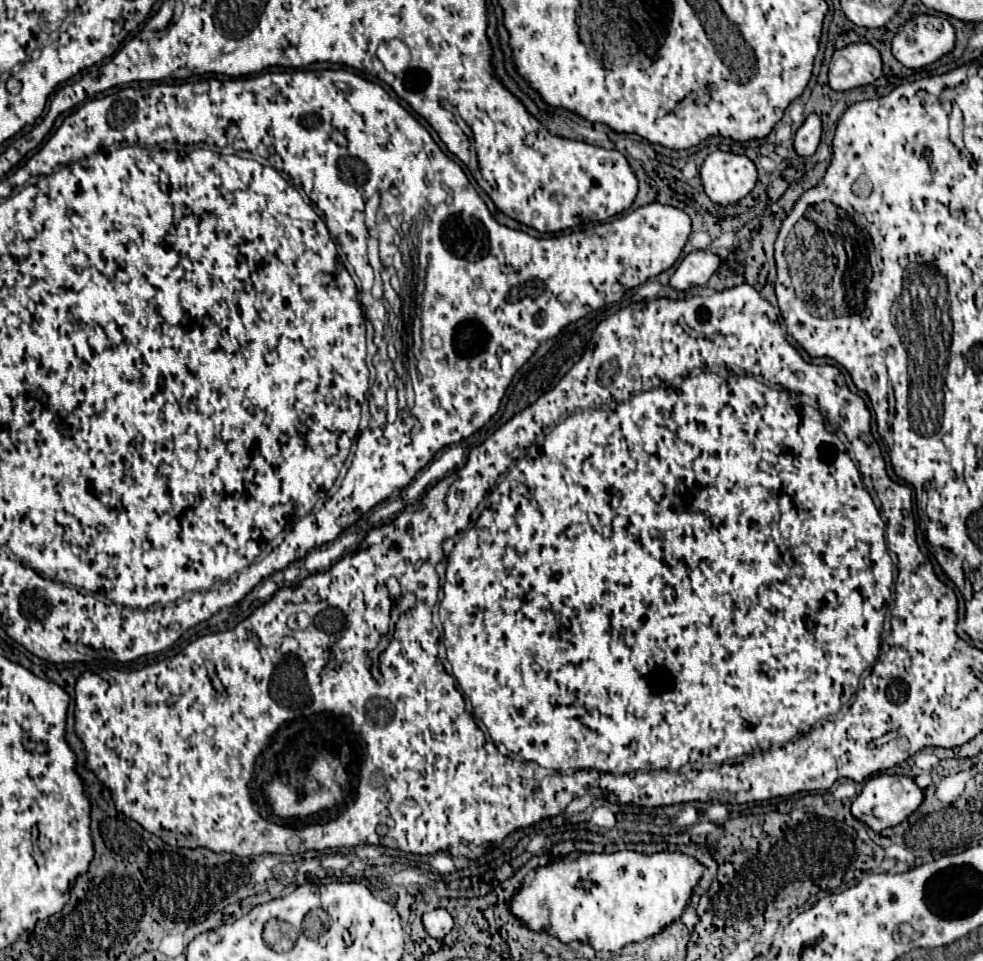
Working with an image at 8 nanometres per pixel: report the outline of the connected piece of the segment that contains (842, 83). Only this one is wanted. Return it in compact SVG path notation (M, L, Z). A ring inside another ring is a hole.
M848 44L834 52L830 62L830 88L836 92L872 84L882 76L882 58L870 44Z

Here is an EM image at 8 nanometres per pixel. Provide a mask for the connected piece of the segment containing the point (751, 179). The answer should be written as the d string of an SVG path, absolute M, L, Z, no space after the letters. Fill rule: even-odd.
M716 150L706 156L700 178L704 192L714 204L730 206L748 196L756 186L756 166L746 156Z

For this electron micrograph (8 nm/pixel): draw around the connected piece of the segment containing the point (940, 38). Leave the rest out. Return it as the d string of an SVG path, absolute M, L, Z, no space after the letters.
M914 16L892 40L892 54L906 68L924 68L954 50L954 28L942 16Z

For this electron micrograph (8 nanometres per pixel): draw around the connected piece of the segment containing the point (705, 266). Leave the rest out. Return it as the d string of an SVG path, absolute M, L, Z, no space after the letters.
M696 250L690 252L670 278L670 286L676 290L688 290L694 286L704 286L710 276L720 268L722 260L718 254Z

